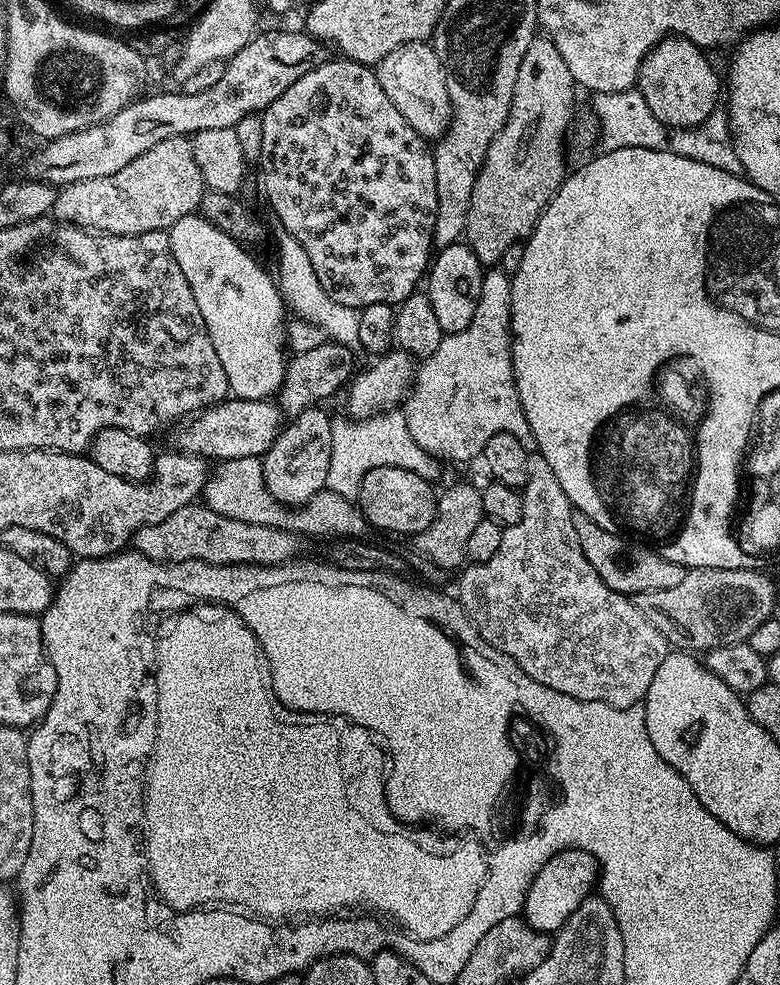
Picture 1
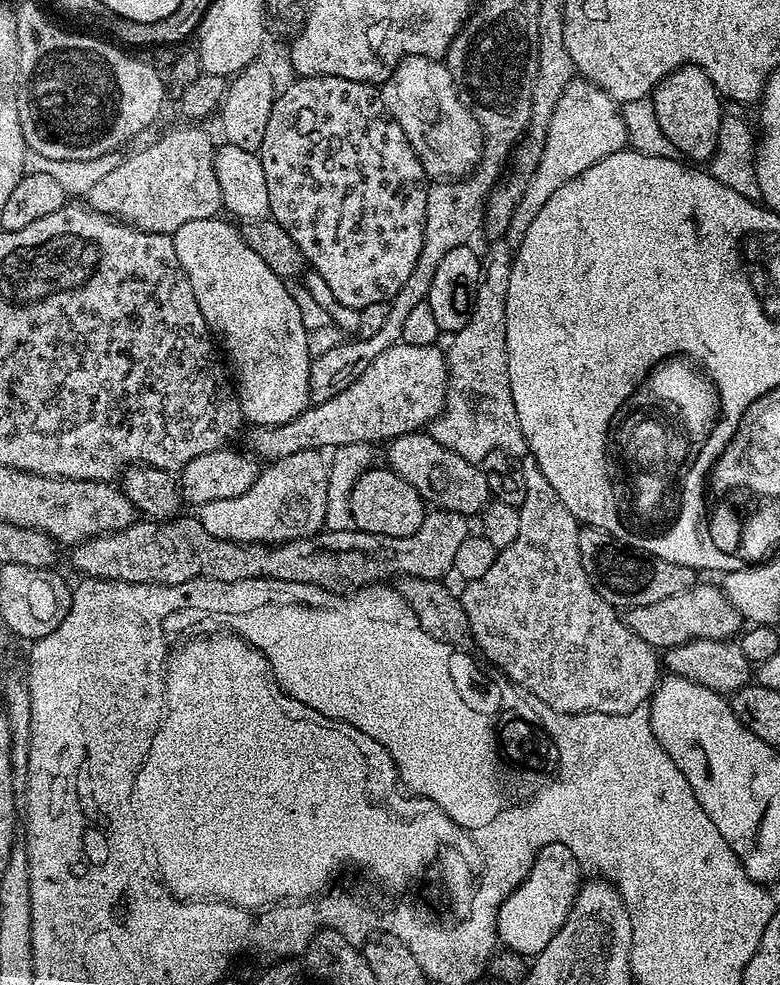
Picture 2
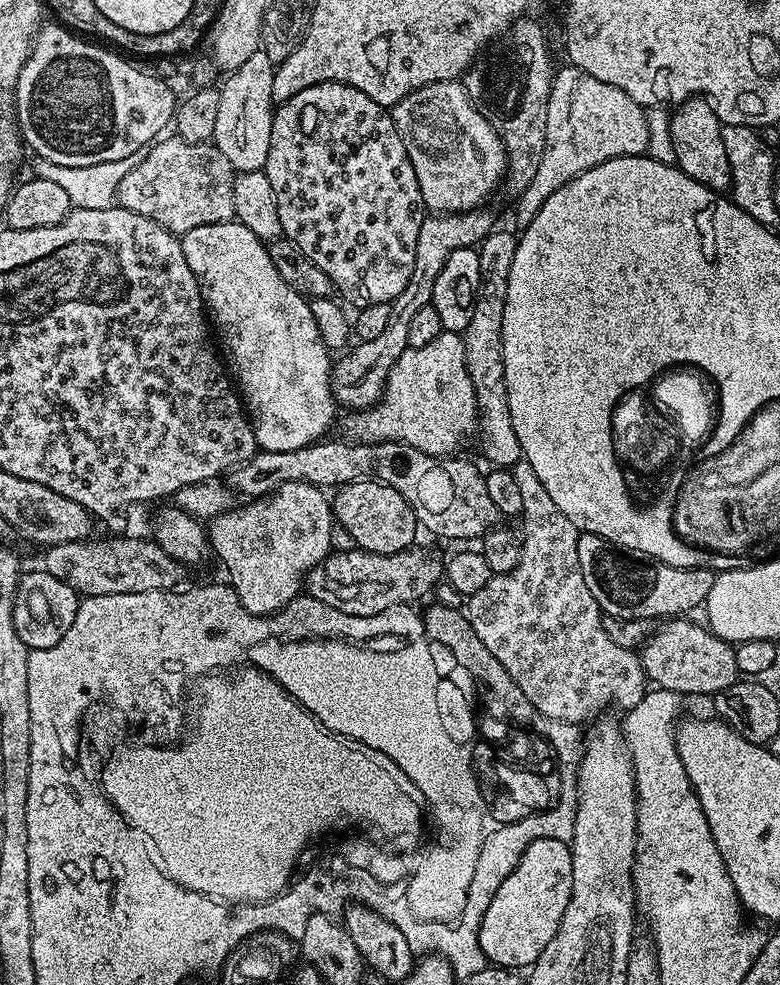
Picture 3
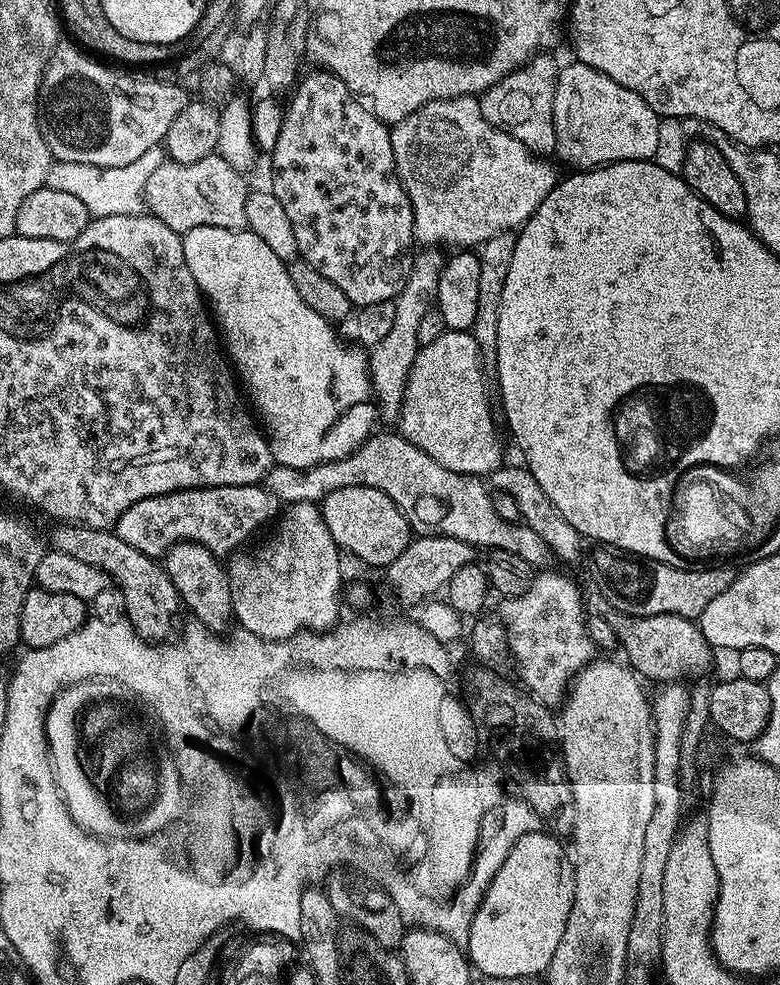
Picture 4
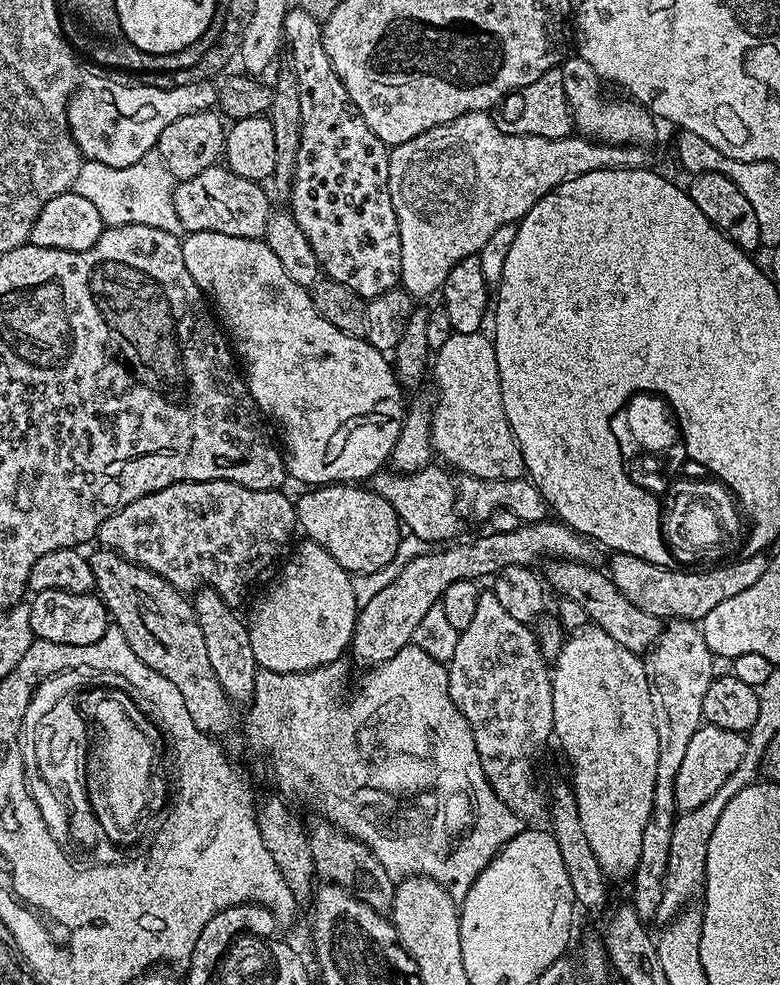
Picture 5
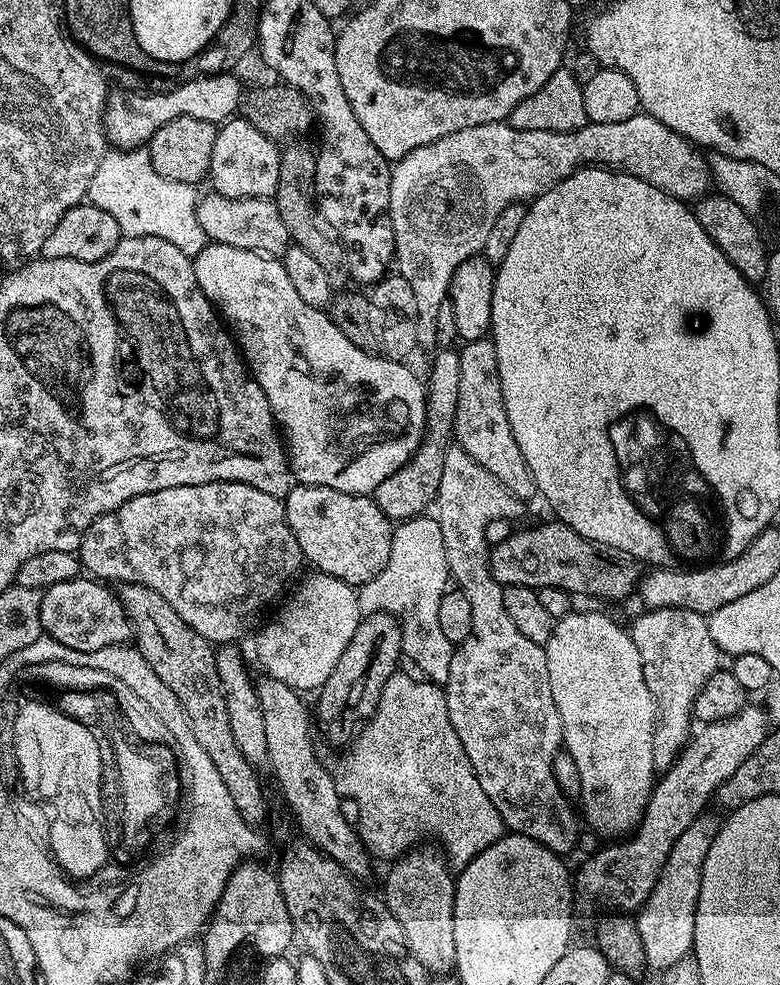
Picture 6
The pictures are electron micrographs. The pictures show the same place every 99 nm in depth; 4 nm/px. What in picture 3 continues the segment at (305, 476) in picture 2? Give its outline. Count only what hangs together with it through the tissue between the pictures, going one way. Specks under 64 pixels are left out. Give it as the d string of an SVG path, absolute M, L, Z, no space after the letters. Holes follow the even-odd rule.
M286 482L265 496L249 499L245 504L248 504L245 508L237 507L233 511L212 517L206 528L208 543L214 556L224 563L224 568L228 571L227 583L238 594L240 605L254 618L270 616L301 595L306 573L314 566L323 564L325 557L333 551L332 505L325 489L306 482Z

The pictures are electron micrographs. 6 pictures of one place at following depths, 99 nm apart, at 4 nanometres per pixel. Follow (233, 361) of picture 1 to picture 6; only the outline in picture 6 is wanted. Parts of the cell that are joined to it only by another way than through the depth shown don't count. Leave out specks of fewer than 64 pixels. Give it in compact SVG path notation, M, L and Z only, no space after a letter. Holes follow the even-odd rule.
M209 242L192 261L194 266L194 278L198 278L198 286L202 294L212 303L212 307L222 317L223 323L230 329L243 359L246 361L252 377L258 382L262 394L266 394L266 402L270 402L270 410L277 425L282 429L283 439L286 441L288 463L292 469L292 475L301 484L317 484L318 486L330 486L330 490L342 490L342 494L354 494L355 496L367 496L375 493L377 486L386 482L394 470L406 466L406 462L420 449L420 441L424 439L424 419L426 418L426 384L420 380L407 367L407 363L398 360L389 360L383 354L373 354L366 349L360 349L350 342L342 334L342 330L334 323L329 313L323 308L315 308L306 302L302 302L298 290L290 282L286 275L283 263L279 259L264 255L263 252L254 250L242 250L234 246L226 246Z

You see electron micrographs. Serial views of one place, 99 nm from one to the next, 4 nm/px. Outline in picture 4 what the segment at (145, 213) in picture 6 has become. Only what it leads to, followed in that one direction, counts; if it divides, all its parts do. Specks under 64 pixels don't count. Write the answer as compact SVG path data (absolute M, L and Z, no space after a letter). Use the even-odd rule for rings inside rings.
M157 146L146 150L142 158L134 158L126 166L117 168L103 168L102 166L90 166L82 162L56 162L53 163L48 175L47 187L54 190L66 190L66 194L74 194L74 198L82 201L82 206L86 206L89 217L97 216L117 216L126 214L127 216L138 216L145 211L144 187L154 174L158 165L165 163L166 152L163 147Z

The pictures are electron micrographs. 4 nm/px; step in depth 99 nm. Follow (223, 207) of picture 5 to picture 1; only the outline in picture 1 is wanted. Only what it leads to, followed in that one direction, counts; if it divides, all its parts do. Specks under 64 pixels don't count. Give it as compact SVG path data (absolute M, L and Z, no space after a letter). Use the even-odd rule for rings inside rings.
M171 136L158 142L158 146L150 146L146 154L138 154L138 158L122 166L122 170L106 174L106 178L86 178L63 185L57 191L52 212L57 220L62 220L66 224L77 224L80 228L94 232L102 232L109 236L137 236L147 232L165 231L172 228L174 222L178 222L178 218L193 215L199 209L205 191L202 170L198 162L194 162L191 139L187 136Z

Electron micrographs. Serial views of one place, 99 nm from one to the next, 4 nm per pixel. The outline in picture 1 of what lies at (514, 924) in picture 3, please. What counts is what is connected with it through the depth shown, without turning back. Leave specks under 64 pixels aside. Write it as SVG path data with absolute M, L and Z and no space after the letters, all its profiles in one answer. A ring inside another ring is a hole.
M567 848L554 854L554 858L550 858L550 862L546 862L546 866L542 866L542 870L538 870L530 890L524 895L522 913L524 921L534 931L549 934L559 932L560 927L570 918L570 914L574 914L574 910L578 910L578 906L582 906L582 902L593 895L597 880L596 859L586 850Z

